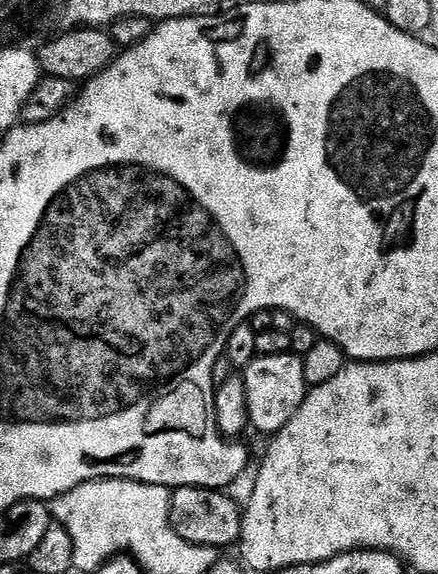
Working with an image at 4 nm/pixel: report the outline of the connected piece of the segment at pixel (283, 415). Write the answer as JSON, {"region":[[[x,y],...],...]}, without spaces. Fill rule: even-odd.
{"region":[[[292,352],[279,356],[258,356],[243,371],[243,381],[247,388],[247,412],[249,425],[261,434],[272,436],[280,432],[299,412],[299,404],[303,404],[310,386],[303,376],[303,357]]]}

